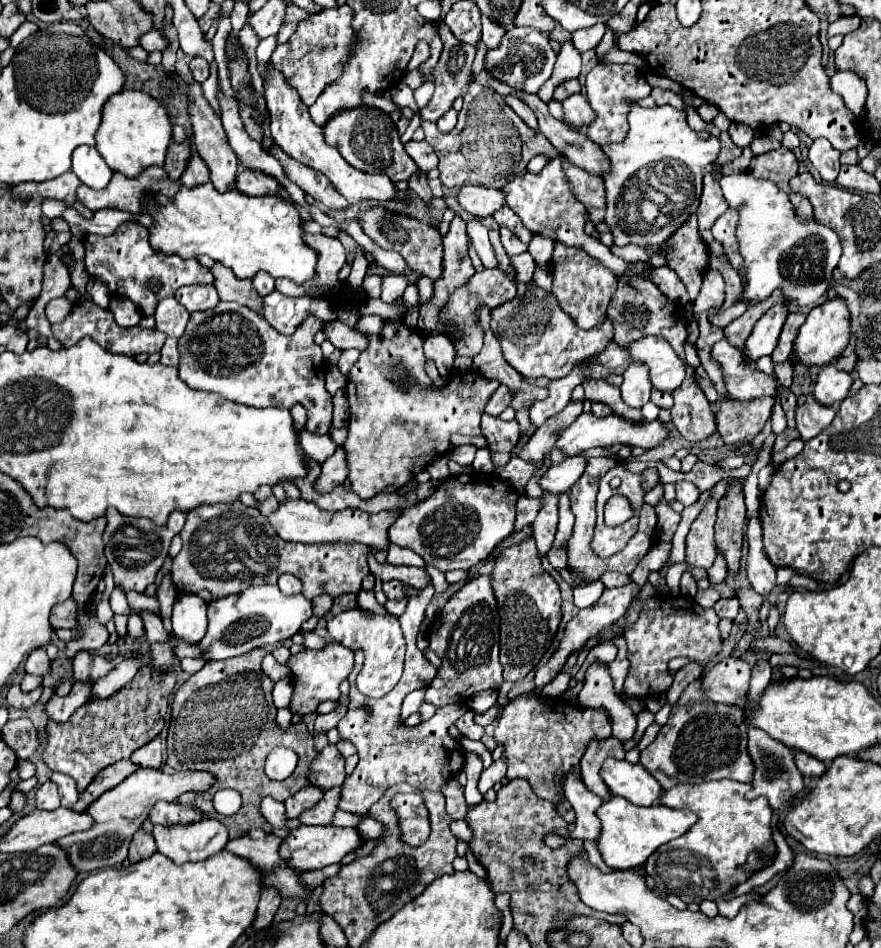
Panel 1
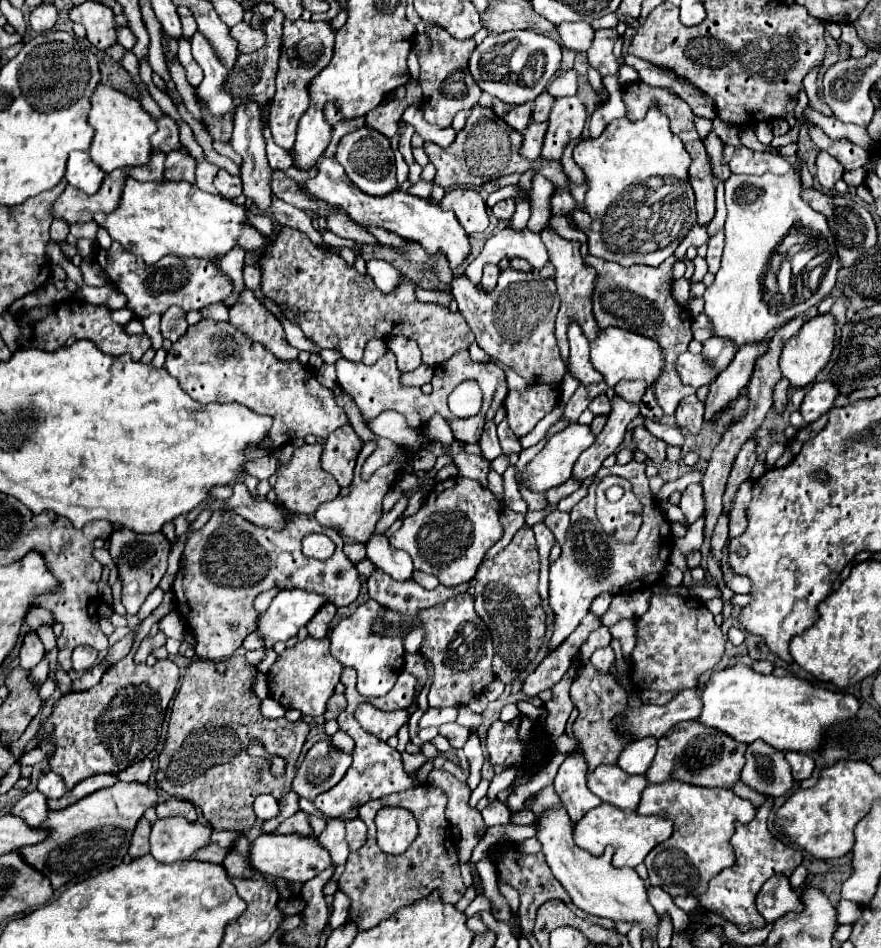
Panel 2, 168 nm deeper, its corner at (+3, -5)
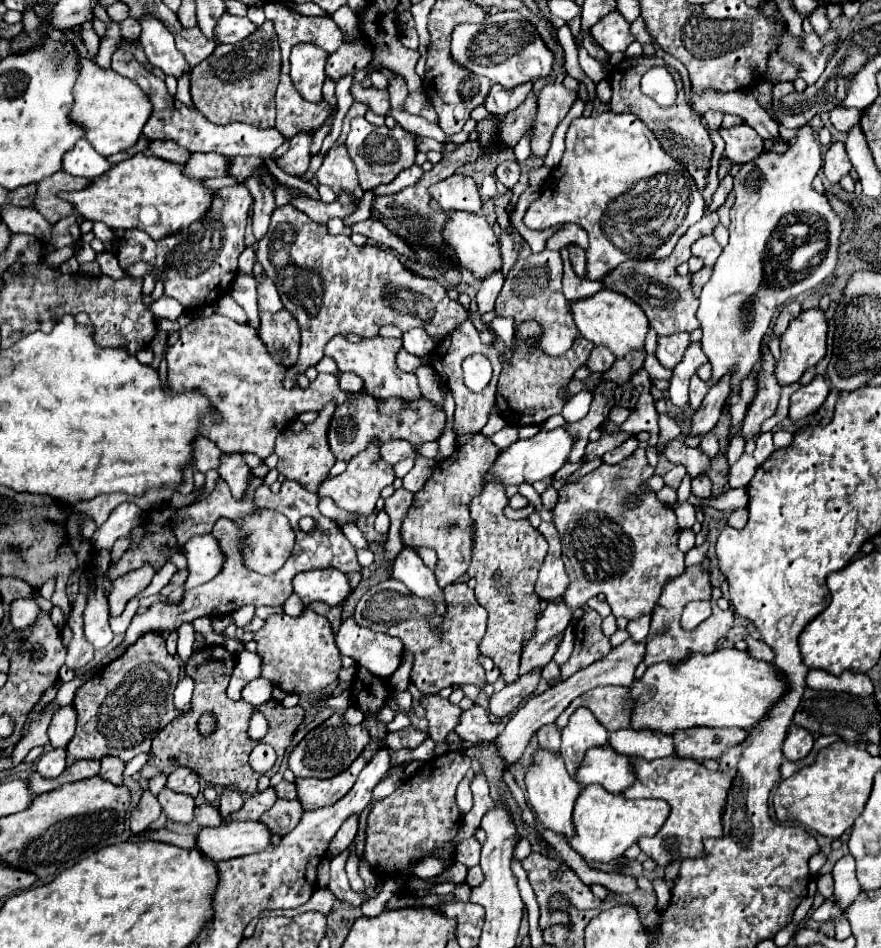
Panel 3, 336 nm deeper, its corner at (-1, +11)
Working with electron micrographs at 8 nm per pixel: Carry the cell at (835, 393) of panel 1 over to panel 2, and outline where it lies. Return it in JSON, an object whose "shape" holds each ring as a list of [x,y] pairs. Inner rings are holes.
{"shape":[[[829,380],[815,382],[799,408],[799,412],[805,418],[805,424],[811,424],[819,416],[827,414],[833,408],[833,402],[837,396],[839,396],[839,392],[835,392],[835,384],[831,384]]]}

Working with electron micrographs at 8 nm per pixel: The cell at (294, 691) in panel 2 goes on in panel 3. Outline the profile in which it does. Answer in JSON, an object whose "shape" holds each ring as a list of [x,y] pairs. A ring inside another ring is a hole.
{"shape":[[[305,608],[297,618],[287,614],[271,614],[265,626],[255,632],[257,654],[261,656],[261,676],[291,694],[311,694],[325,690],[337,680],[341,668],[341,654],[335,646],[331,624],[325,616]]]}

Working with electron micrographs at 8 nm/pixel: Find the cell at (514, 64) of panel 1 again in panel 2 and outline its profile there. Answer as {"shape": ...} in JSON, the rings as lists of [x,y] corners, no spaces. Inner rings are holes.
{"shape":[[[513,30],[495,34],[491,32],[469,58],[469,70],[479,88],[509,104],[531,104],[545,92],[561,62],[561,46],[533,30]]]}

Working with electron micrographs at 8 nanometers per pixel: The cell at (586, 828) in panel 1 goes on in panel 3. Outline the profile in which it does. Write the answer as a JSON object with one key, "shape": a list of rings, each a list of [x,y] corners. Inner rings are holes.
{"shape":[[[577,708],[567,726],[561,730],[561,756],[565,760],[567,772],[575,776],[585,752],[593,746],[605,746],[607,738],[609,732],[597,722],[593,712],[587,708]]]}

